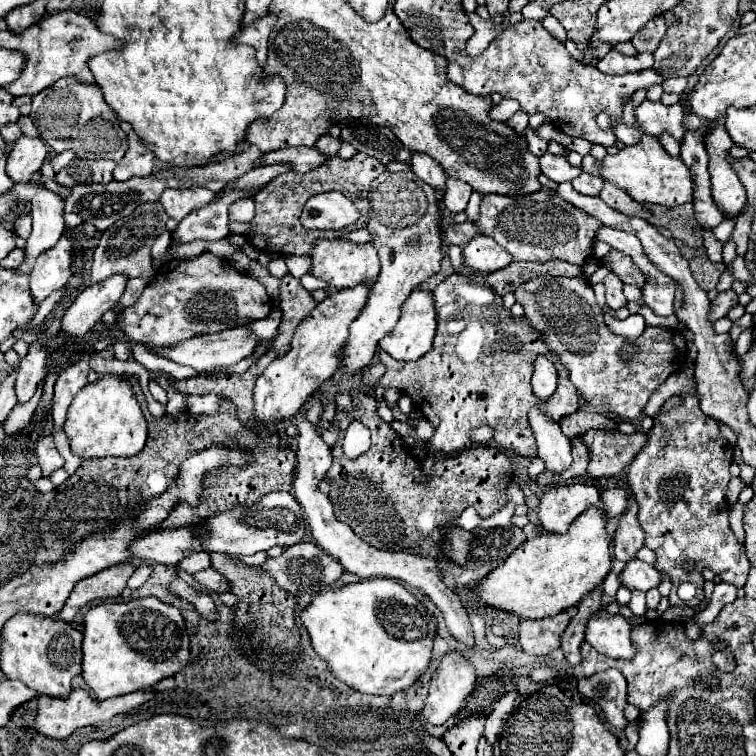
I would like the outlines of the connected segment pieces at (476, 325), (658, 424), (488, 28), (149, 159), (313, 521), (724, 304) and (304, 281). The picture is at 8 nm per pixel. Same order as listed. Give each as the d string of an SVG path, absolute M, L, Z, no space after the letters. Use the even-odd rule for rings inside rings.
M451 274L447 276L435 290L435 308L437 308L437 334L433 338L433 346L423 358L415 362L397 362L389 354L379 352L379 360L387 366L385 376L379 380L383 388L397 388L403 394L407 394L413 400L415 410L421 410L421 414L429 420L433 426L433 436L425 442L425 454L427 456L447 456L455 454L467 446L471 446L471 432L481 426L489 426L493 430L493 442L501 448L507 450L515 456L523 458L535 458L537 448L535 448L535 438L533 430L529 428L527 414L531 408L541 408L545 416L559 420L567 414L573 414L579 408L579 394L575 386L569 380L569 372L565 366L559 362L559 358L543 344L539 332L535 332L525 318L511 318L511 312L503 308L501 296L497 296L491 288L467 280L463 274ZM537 354L547 356L557 372L559 372L559 386L555 394L547 400L541 402L537 396L531 392L531 364Z
M685 392L685 394L681 394L681 404L679 406L671 408L669 412L659 412L653 418L653 428L647 432L647 436L649 436L647 444L639 450L633 464L629 466L627 482L629 482L629 488L633 490L637 506L639 506L639 516L637 516L639 524L647 534L645 546L651 548L657 554L657 562L655 562L657 570L665 570L673 580L669 602L673 606L675 604L697 606L699 600L701 600L699 596L703 594L703 590L699 590L697 598L693 598L691 602L683 602L677 596L677 586L681 582L693 582L699 588L703 588L703 584L705 584L699 570L685 572L681 568L681 564L685 560L695 560L697 566L705 566L705 568L713 570L713 574L721 576L721 580L743 586L745 578L749 574L749 560L745 556L743 544L737 542L737 538L733 536L733 532L729 528L729 520L727 520L729 502L725 498L727 484L731 480L729 464L733 460L733 446L723 438L723 434L719 430L719 422L701 412L695 394Z
M506 11L504 16L506 18L503 18L501 24L493 24L491 20L483 20L483 18L477 16L477 14L469 14L469 22L471 22L471 26L475 28L475 34L473 34L473 36L469 38L469 42L467 42L467 54L471 54L471 56L481 54L481 52L489 46L489 42L507 28L507 24L509 24L509 12Z
M135 132L129 134L129 150L123 160L113 170L113 180L129 180L133 176L149 176L155 166L155 156L151 150L137 138Z
M305 406L295 414L295 426L299 430L299 444L297 444L297 476L293 480L293 496L297 498L303 512L307 514L307 524L309 524L309 530L311 530L315 544L321 546L333 558L337 558L345 566L345 570L351 574L357 574L365 580L369 580L369 578L403 580L405 584L425 592L435 602L435 606L443 612L445 622L447 622L447 630L457 640L473 646L473 632L471 632L471 622L469 622L467 610L465 610L463 602L459 600L459 596L453 590L449 590L449 586L445 586L445 582L441 578L441 570L437 566L437 560L409 554L409 552L391 552L385 548L383 550L373 548L367 542L363 542L361 538L357 538L357 534L353 534L353 530L349 526L341 524L335 518L331 500L319 490L319 482L325 478L325 472L331 466L331 448L323 442L319 430L307 420Z
M729 290L721 292L713 302L711 302L711 312L709 312L709 320L715 322L717 318L723 318L727 314L729 308L733 308L737 302L729 298Z
M309 274L301 276L299 280L301 280L301 286L303 286L305 290L309 290L309 292L313 292L313 290L317 290L317 288L327 288L327 284L325 284L323 280L319 280L319 278L315 278L315 276L309 276Z

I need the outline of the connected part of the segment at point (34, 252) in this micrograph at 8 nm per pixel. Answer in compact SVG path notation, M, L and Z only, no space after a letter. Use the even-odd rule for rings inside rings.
M41 186L41 190L37 192L37 198L33 196L31 202L33 202L33 212L31 212L33 232L25 246L25 260L17 268L19 274L31 274L37 256L43 254L45 250L53 248L53 244L59 242L59 238L63 236L63 230L65 230L63 202L61 202L61 198L57 198L57 194L53 194Z

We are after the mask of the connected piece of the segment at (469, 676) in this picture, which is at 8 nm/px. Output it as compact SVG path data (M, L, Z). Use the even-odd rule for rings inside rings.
M459 652L445 654L439 662L439 668L431 676L423 718L431 724L443 724L473 692L475 680L475 666L467 656Z

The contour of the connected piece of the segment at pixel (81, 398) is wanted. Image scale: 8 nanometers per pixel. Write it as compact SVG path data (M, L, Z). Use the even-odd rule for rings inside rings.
M103 374L97 382L87 384L69 406L63 432L69 438L71 452L81 458L135 456L141 452L147 440L147 420L133 392L131 376Z

